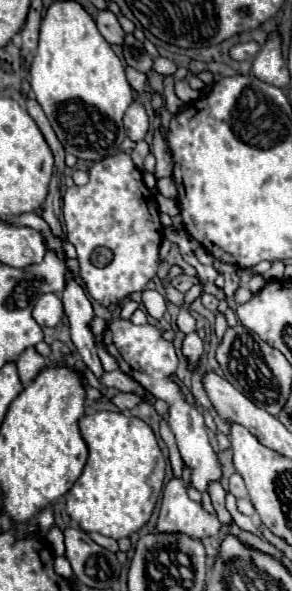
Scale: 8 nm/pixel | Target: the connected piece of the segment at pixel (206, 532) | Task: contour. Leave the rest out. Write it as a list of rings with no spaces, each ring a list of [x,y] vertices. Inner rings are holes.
[[[172,478],[164,486],[156,530],[192,534],[192,538],[206,538],[218,536],[220,526],[222,524],[218,516],[206,512],[200,502],[190,500],[182,478]]]

